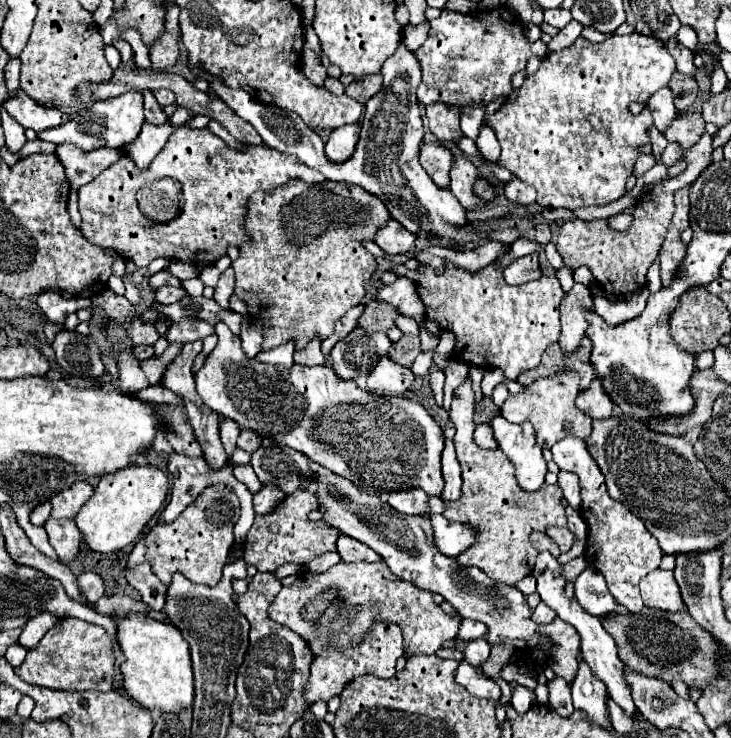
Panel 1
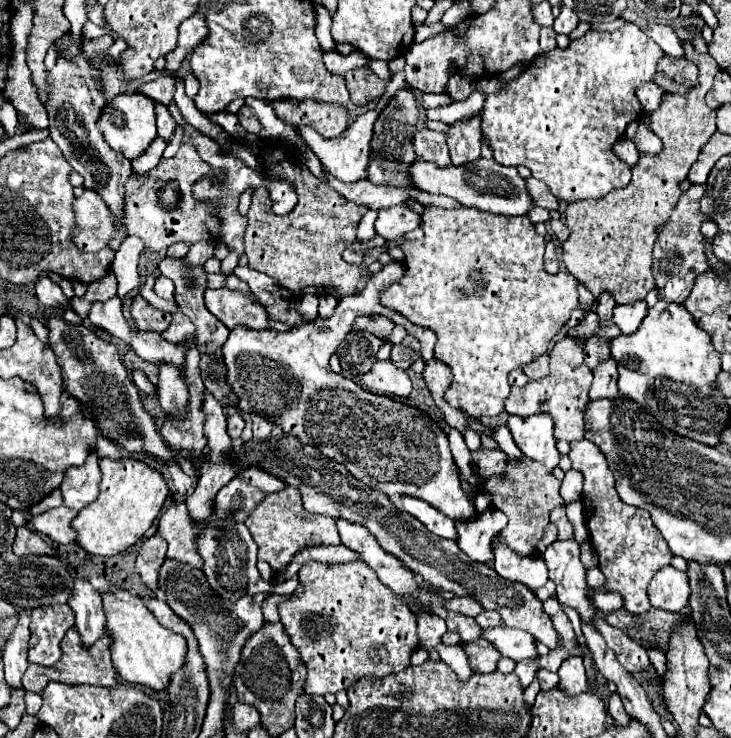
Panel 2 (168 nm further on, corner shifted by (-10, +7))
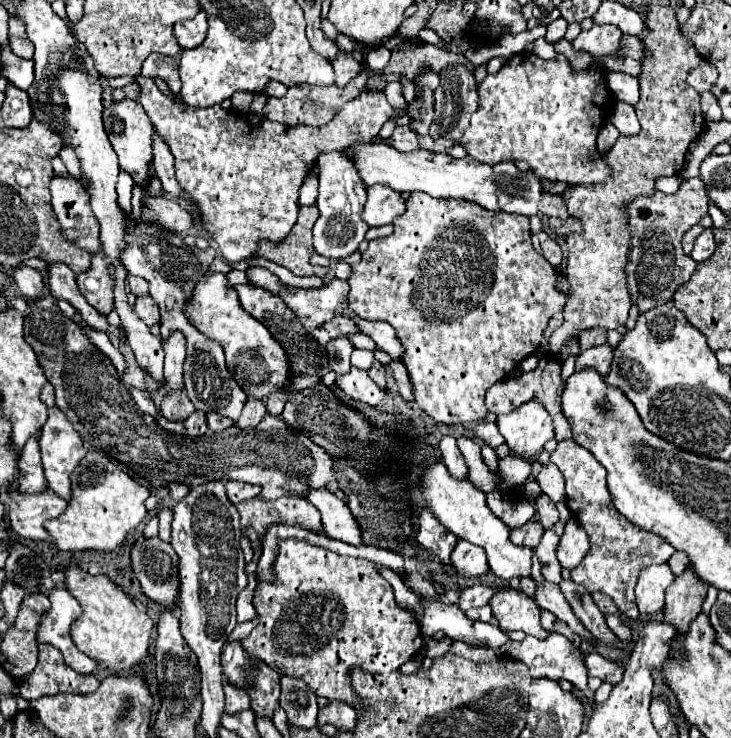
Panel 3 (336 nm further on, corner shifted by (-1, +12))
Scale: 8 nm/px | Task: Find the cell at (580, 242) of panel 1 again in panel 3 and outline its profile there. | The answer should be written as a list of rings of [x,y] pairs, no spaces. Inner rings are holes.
[[[649,4],[645,28],[647,30],[639,34],[639,40],[645,46],[645,56],[641,60],[641,74],[637,78],[641,98],[635,104],[641,132],[635,136],[619,136],[613,148],[603,156],[605,164],[611,166],[611,176],[605,182],[569,186],[561,194],[571,216],[583,224],[583,232],[571,232],[569,238],[565,238],[569,246],[565,274],[573,288],[573,296],[567,298],[563,308],[563,326],[549,339],[549,348],[553,353],[558,352],[569,338],[581,330],[595,326],[615,330],[619,324],[627,322],[631,298],[627,296],[625,262],[631,236],[627,232],[627,214],[623,212],[623,204],[635,196],[653,194],[655,178],[679,174],[683,170],[689,144],[695,140],[695,136],[699,136],[705,124],[699,108],[699,92],[685,82],[687,72],[697,68],[703,58],[679,32],[675,10],[669,6]]]

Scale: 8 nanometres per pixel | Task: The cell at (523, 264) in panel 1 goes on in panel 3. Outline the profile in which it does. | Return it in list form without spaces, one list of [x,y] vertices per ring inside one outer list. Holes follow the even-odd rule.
[[[547,240],[547,242],[543,242],[541,244],[541,248],[543,248],[543,258],[551,264],[551,266],[559,266],[561,264],[561,260],[563,260],[563,250],[561,250],[561,246],[555,242],[555,240]]]

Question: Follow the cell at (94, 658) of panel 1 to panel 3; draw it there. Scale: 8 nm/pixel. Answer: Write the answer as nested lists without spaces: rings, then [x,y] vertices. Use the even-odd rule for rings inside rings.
[[[49,644],[39,646],[39,662],[31,674],[27,674],[21,684],[21,698],[37,700],[55,694],[91,694],[99,688],[95,676],[79,676],[75,670],[63,664],[63,656]]]

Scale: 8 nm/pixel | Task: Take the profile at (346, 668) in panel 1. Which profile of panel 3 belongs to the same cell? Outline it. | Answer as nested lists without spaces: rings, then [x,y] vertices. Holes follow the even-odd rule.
[[[297,538],[281,540],[277,550],[275,582],[257,584],[259,624],[241,646],[269,668],[301,678],[317,696],[349,704],[361,718],[365,708],[357,704],[351,688],[351,670],[361,668],[371,674],[399,670],[423,646],[419,624],[409,610],[397,606],[391,584],[381,578],[373,562],[339,556]]]

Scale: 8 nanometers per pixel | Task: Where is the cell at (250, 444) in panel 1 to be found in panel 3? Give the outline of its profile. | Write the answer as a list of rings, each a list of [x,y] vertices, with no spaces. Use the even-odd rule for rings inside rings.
[[[249,398],[243,412],[241,412],[241,416],[239,416],[239,420],[237,420],[237,426],[255,428],[261,422],[261,418],[265,416],[265,412],[267,412],[265,402],[261,402],[257,398]]]

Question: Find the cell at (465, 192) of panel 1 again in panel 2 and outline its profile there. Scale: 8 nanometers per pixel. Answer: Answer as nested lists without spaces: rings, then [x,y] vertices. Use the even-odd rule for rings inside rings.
[[[472,117],[464,123],[450,125],[450,131],[446,133],[446,141],[450,147],[452,165],[466,165],[476,159],[480,159],[480,117]]]

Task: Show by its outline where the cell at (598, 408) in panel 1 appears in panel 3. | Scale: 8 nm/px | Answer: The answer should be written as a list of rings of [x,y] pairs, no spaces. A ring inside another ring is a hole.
[[[601,344],[601,346],[595,346],[595,348],[583,350],[577,356],[577,364],[575,366],[577,366],[577,370],[595,368],[601,376],[607,376],[611,362],[613,362],[613,348],[609,344]]]

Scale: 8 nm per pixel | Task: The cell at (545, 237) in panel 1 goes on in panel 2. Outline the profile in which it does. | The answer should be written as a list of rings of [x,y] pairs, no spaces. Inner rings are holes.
[[[552,219],[550,227],[552,227],[552,231],[554,231],[554,235],[556,235],[556,239],[560,243],[564,243],[568,239],[568,227],[566,227],[566,223],[562,219]]]

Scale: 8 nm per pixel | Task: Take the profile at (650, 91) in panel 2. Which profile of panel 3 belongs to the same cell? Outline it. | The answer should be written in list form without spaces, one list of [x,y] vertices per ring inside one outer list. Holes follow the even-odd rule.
[[[607,72],[605,74],[609,92],[627,104],[635,104],[639,100],[639,82],[635,76],[627,76],[621,72]]]

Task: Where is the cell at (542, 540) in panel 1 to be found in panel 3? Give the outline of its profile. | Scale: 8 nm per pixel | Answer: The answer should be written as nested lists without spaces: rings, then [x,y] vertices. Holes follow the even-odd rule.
[[[529,520],[529,522],[523,524],[521,528],[511,530],[509,540],[511,540],[513,544],[517,544],[517,546],[529,546],[529,548],[535,548],[535,546],[539,544],[541,536],[543,536],[543,526],[541,526],[539,522]]]

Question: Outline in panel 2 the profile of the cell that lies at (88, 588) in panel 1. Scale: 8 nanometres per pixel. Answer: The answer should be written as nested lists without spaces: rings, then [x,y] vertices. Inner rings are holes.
[[[76,579],[74,595],[68,601],[76,615],[76,629],[82,635],[84,645],[92,645],[102,633],[106,625],[106,615],[102,609],[102,593],[96,591],[88,579]]]

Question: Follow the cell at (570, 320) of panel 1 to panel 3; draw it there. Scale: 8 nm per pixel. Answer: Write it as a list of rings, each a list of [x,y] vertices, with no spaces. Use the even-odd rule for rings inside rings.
[[[545,354],[543,360],[539,362],[539,366],[533,370],[533,372],[527,372],[527,374],[521,374],[519,378],[505,378],[505,380],[499,380],[495,386],[489,388],[487,392],[487,408],[489,412],[493,414],[507,414],[507,412],[513,412],[515,408],[519,408],[523,402],[529,402],[529,400],[539,400],[545,410],[551,414],[553,418],[553,432],[557,436],[557,442],[561,440],[567,440],[571,438],[571,428],[569,424],[563,420],[563,414],[561,414],[561,394],[563,394],[563,382],[561,382],[561,364],[559,364],[559,358],[555,354]]]

